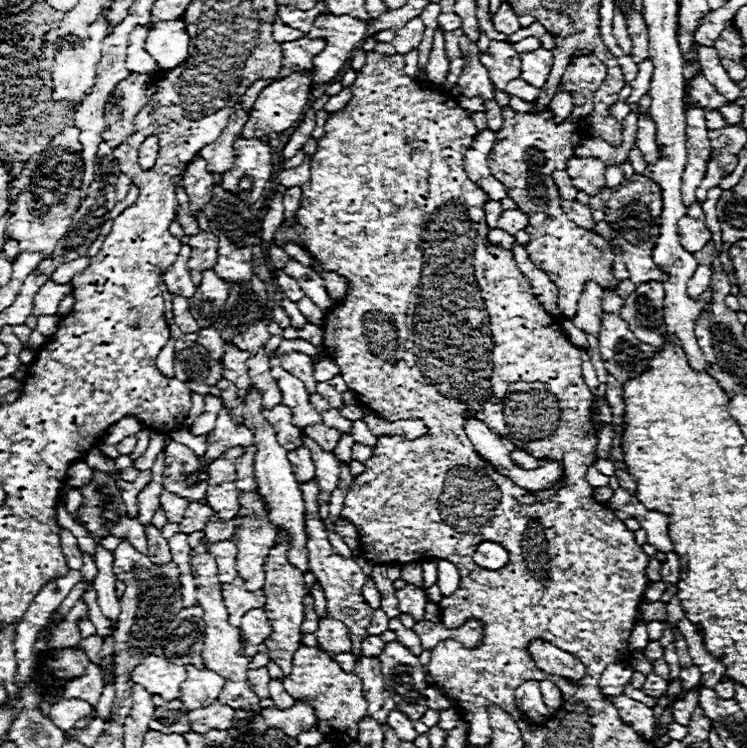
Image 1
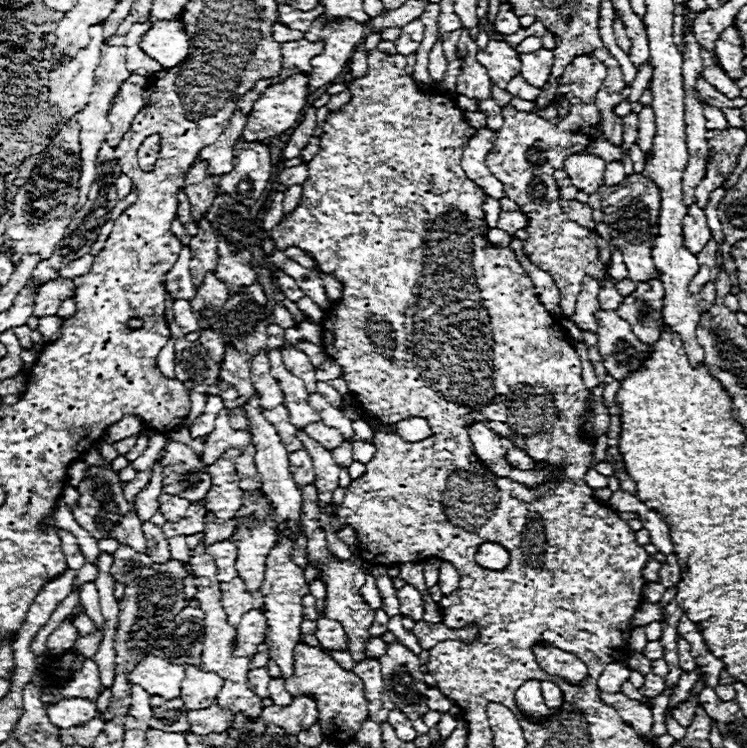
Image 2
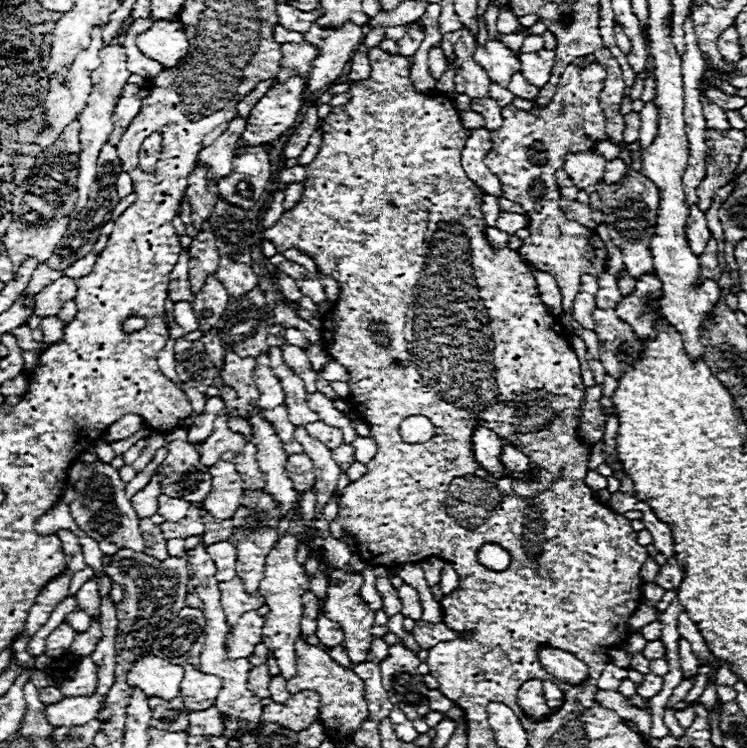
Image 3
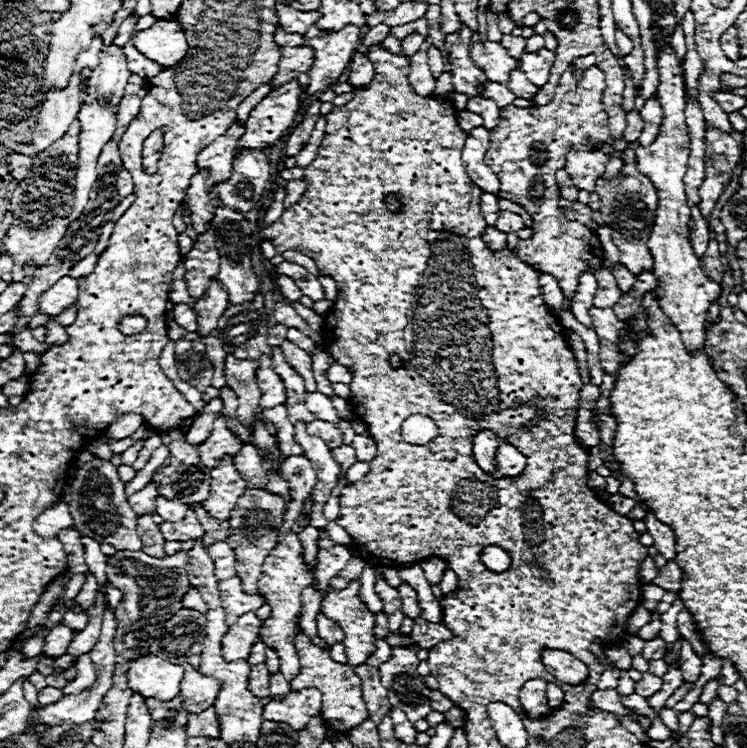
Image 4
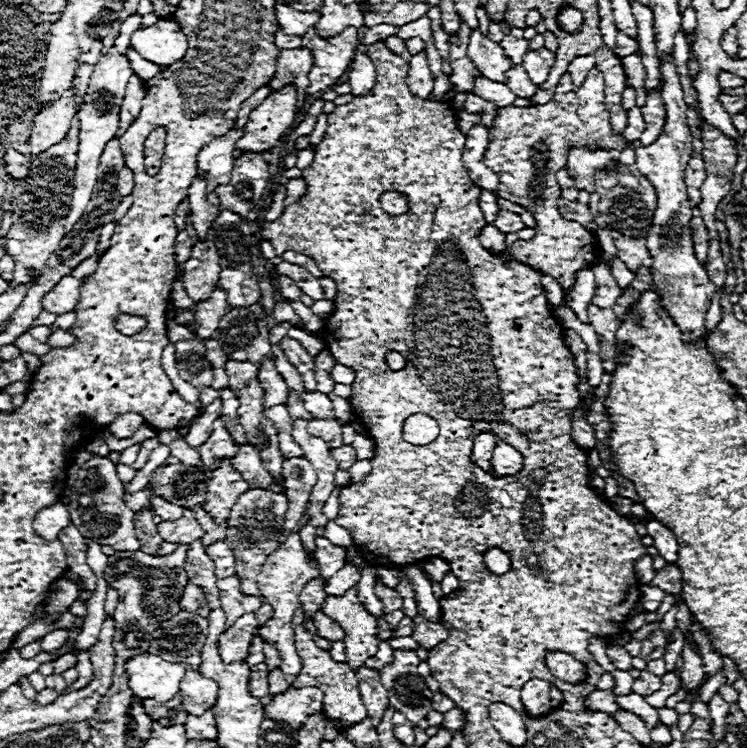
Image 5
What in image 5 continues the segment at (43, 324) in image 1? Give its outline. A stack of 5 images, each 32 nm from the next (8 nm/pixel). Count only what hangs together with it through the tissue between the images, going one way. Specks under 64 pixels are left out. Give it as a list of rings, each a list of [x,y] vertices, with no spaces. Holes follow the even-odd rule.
[[[56,328],[50,336],[48,336],[48,344],[52,346],[52,348],[64,348],[64,346],[68,346],[68,344],[72,344],[74,342],[74,338],[66,332],[66,330],[60,330],[60,328]]]

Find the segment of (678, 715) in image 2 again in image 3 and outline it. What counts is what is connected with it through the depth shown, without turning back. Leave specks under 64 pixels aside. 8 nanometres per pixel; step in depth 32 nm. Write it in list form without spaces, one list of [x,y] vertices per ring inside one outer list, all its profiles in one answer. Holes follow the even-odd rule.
[[[692,702],[690,706],[686,706],[686,708],[682,708],[682,710],[674,710],[674,716],[676,716],[676,720],[678,720],[678,724],[686,730],[692,722],[694,722],[694,706],[696,706],[698,702]]]

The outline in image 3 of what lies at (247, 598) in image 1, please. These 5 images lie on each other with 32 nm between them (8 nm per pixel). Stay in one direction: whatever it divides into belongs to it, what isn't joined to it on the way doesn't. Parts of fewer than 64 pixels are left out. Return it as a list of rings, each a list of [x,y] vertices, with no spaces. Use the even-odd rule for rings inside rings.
[[[238,576],[232,578],[230,582],[220,582],[220,592],[222,592],[224,612],[228,612],[228,624],[232,626],[244,612],[258,610],[260,606],[264,606],[264,596],[260,592],[248,594]]]

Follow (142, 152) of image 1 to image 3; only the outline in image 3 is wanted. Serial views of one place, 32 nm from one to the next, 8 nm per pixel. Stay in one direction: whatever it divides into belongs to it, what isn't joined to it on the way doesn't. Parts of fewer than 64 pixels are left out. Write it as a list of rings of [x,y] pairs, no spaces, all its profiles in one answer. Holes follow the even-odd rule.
[[[156,132],[142,142],[142,148],[140,148],[138,156],[140,156],[140,168],[144,172],[154,172],[156,160],[160,156],[160,148],[162,148],[162,136],[156,134]]]

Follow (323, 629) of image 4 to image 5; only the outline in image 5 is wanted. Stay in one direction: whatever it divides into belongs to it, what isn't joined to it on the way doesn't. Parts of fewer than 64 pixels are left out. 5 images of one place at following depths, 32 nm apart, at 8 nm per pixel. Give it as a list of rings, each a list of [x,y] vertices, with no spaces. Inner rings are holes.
[[[316,612],[314,624],[316,624],[316,628],[318,628],[318,634],[320,634],[324,640],[328,640],[328,642],[344,640],[344,630],[338,626],[338,622],[334,622],[332,618],[328,618],[324,612]]]

